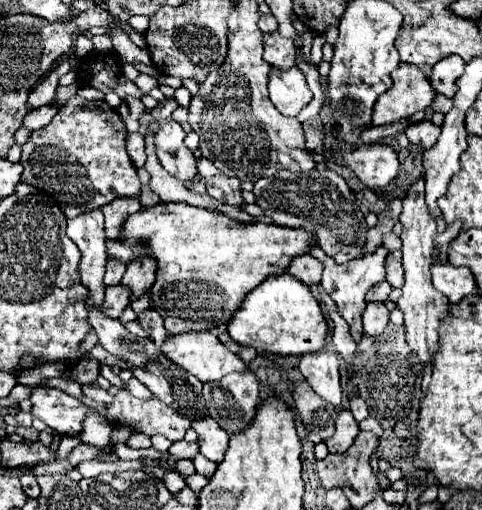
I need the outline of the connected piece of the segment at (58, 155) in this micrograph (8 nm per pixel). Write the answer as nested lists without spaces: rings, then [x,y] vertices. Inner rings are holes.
[[[107,102],[101,106],[71,106],[67,110],[59,110],[51,124],[45,128],[45,138],[41,144],[23,144],[21,156],[21,182],[33,184],[35,188],[43,190],[45,194],[53,196],[57,204],[63,208],[67,218],[75,218],[79,214],[91,212],[93,208],[105,206],[107,202],[121,198],[121,196],[139,196],[141,180],[137,176],[137,168],[133,166],[127,150],[125,150],[125,124],[117,110],[113,110]]]

